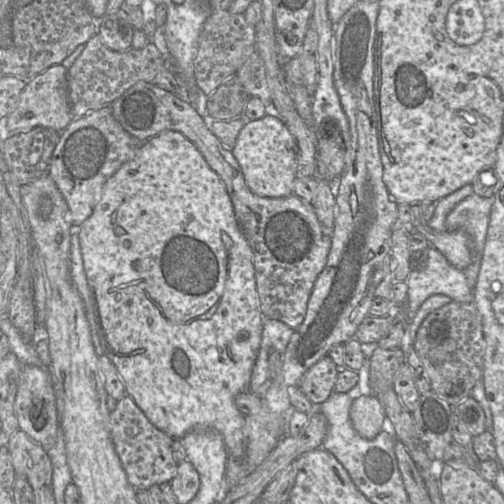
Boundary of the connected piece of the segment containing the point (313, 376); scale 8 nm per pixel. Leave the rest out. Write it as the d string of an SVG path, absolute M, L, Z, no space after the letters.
M326 355L308 369L299 386L307 398L319 406L334 392L339 371L340 368Z

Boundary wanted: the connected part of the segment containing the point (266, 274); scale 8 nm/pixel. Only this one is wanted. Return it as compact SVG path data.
M144 81L136 83L109 106L114 118L122 128L139 140L146 141L162 131L173 130L182 133L196 146L209 167L218 174L223 182L233 204L237 222L251 249L258 301L264 318L279 320L292 329L299 327L304 320L314 283L326 265L331 248L331 231L320 224L312 204L294 194L283 198L266 198L250 191L232 151L225 148L209 130L203 116L192 104L154 83Z

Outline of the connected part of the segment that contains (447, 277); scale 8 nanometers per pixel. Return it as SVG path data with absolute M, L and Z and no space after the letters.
M433 246L429 248L425 267L411 271L406 283L407 298L403 305L395 306L399 318L405 322L413 319L421 304L434 294L443 294L459 302L474 300L474 292L467 282L465 272L452 266Z

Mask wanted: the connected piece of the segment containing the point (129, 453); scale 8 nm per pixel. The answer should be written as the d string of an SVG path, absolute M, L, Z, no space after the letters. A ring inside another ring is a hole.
M126 394L118 400L110 412L110 433L128 482L135 490L171 482L178 466L173 457L173 438L154 426L131 396Z

